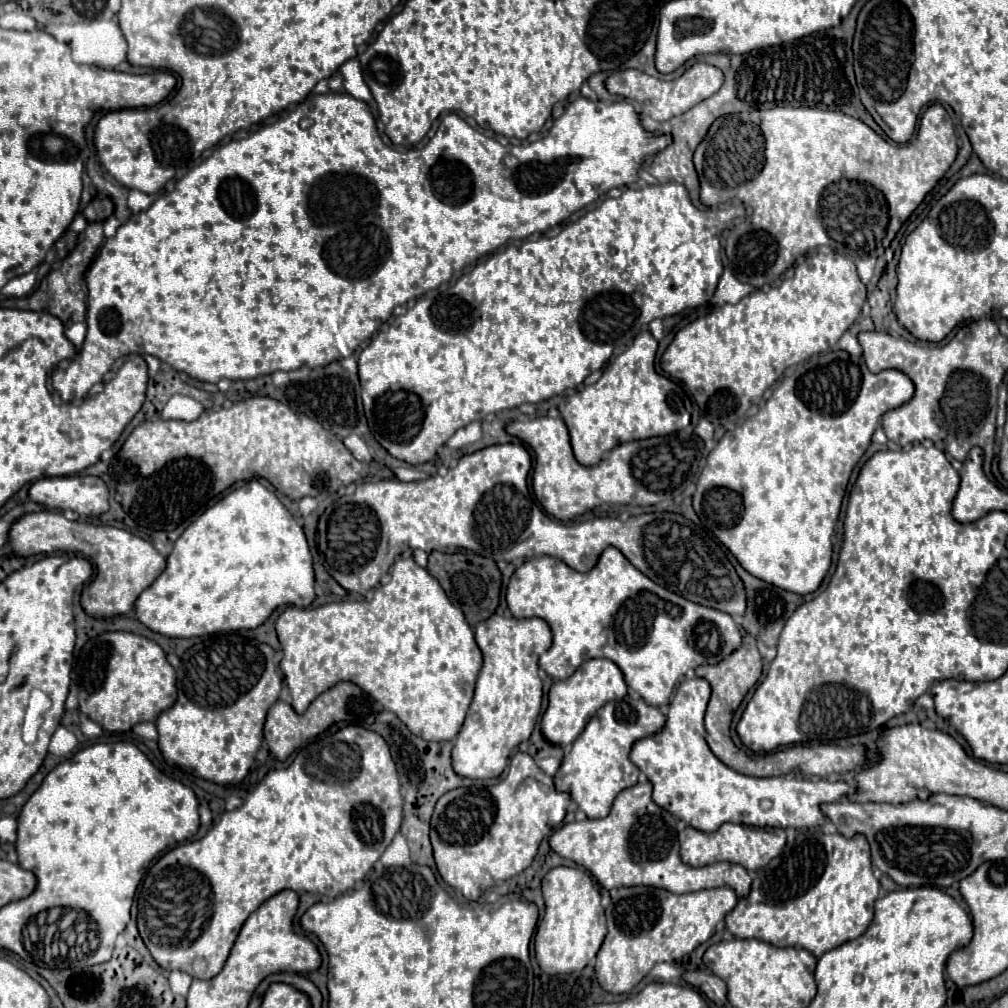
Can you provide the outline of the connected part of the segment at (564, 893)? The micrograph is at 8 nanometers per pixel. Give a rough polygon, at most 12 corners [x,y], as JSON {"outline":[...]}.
{"outline":[[586,870],[542,878],[546,914],[534,936],[550,976],[578,972],[606,936]]}

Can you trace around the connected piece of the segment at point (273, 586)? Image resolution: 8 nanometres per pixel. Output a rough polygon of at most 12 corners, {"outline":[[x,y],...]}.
{"outline":[[252,479],[136,598],[152,632],[254,630],[314,600],[302,526]]}

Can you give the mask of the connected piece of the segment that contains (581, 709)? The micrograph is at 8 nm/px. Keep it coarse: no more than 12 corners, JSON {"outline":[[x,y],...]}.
{"outline":[[582,664],[548,692],[542,734],[572,744],[610,700],[626,696],[620,668]]}

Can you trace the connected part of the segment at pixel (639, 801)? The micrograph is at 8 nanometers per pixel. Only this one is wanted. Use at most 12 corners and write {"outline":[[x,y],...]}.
{"outline":[[650,782],[622,790],[606,818],[564,824],[558,856],[606,890],[674,894],[752,884],[732,862],[678,854],[676,818]]}

